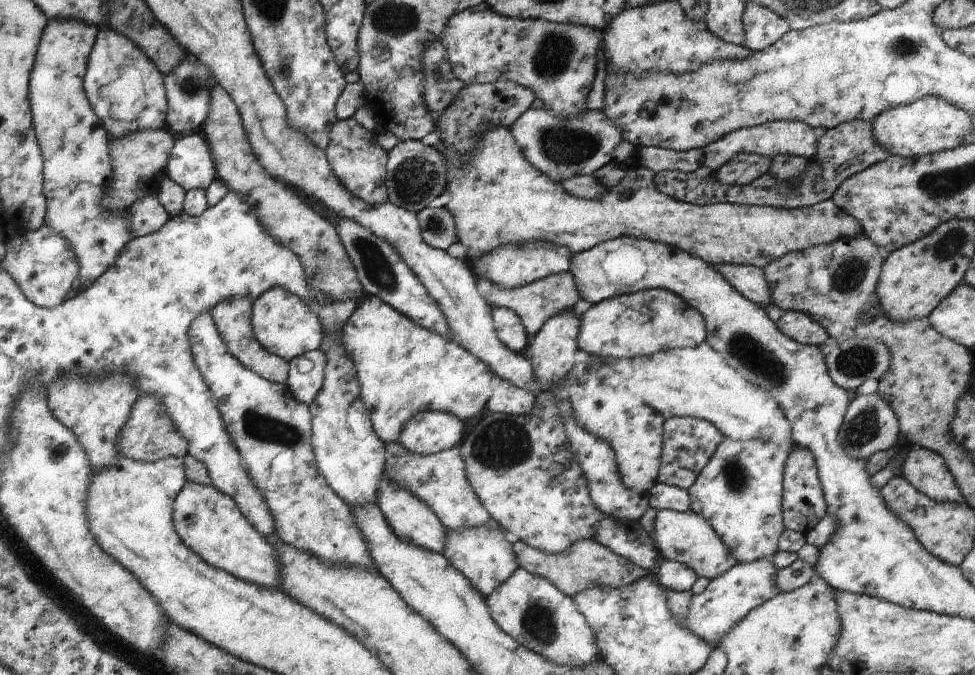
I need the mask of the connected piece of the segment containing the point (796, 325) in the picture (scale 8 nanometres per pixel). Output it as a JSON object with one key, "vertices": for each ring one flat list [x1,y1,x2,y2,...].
{"vertices":[[783,311,775,326,778,332,802,345,818,347,829,338,825,329,802,311]]}

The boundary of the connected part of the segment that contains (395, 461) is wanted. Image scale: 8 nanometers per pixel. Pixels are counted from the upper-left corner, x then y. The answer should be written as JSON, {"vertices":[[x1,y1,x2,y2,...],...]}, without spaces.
{"vertices":[[457,446,430,455,415,453,402,457,389,455,384,462,383,471,392,478,392,481,410,490,411,494,427,504,435,516,438,516,445,530,495,525,467,482,464,462]]}

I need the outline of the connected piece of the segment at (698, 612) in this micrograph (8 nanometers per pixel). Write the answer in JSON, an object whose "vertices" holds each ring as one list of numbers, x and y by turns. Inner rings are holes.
{"vertices":[[767,558,737,563,723,574,710,579,703,592,691,597,686,616,687,630,712,647,717,646,720,636,729,631,747,612,781,592,775,584,777,571,770,558]]}

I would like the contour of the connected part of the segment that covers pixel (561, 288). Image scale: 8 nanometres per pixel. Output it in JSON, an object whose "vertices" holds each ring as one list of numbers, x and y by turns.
{"vertices":[[569,271,552,274,514,289,502,289,486,280,477,278,476,287,479,296,483,297,490,308,505,307,511,309,520,318,526,334,534,335,539,332,539,328,548,318,571,310,581,310,583,306]]}

